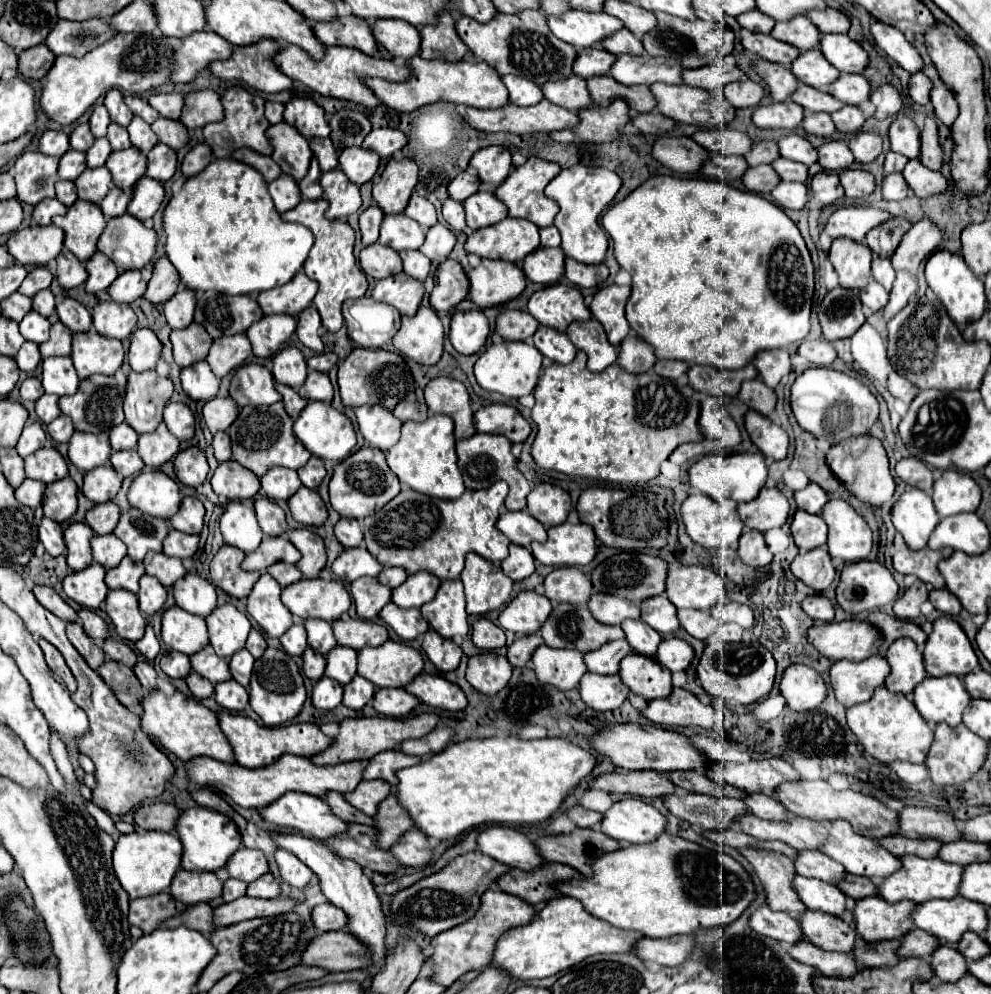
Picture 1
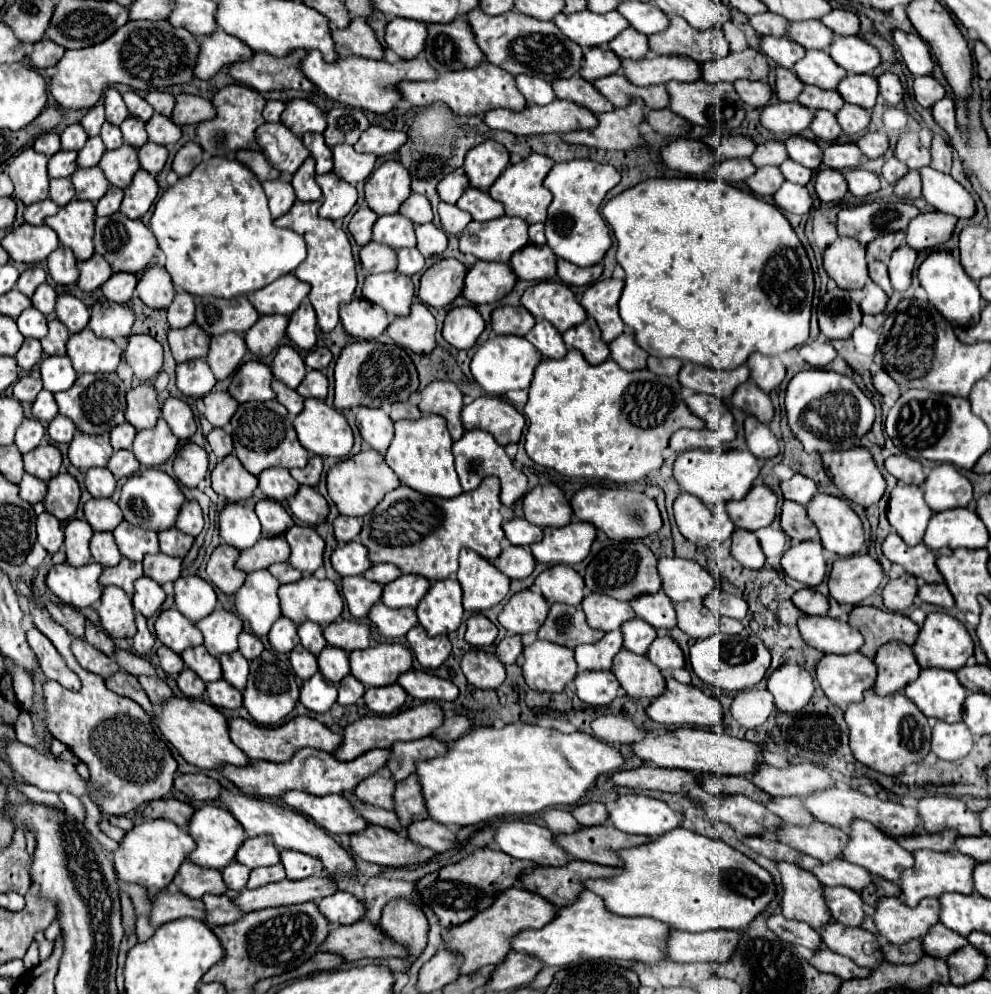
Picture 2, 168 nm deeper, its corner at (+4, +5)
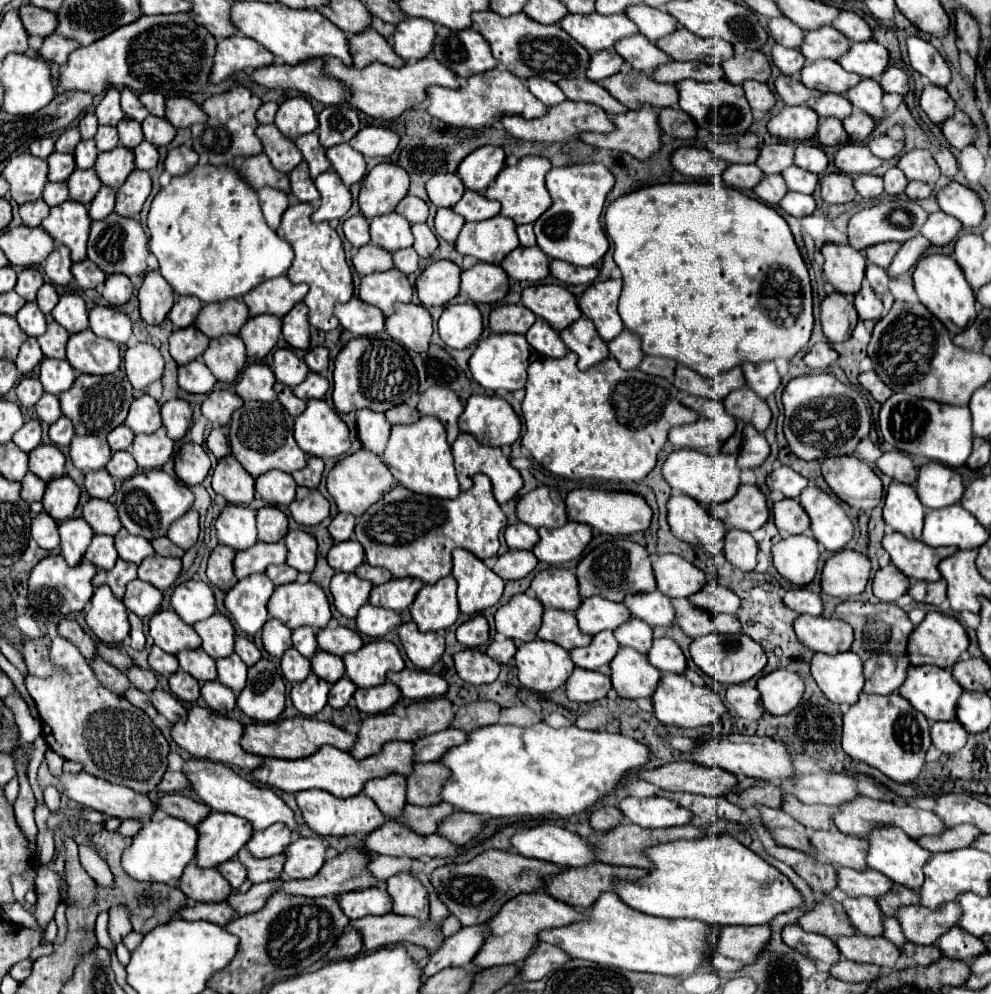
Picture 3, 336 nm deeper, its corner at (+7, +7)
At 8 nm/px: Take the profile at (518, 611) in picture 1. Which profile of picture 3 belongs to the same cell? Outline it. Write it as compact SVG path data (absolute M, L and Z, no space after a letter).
M518 593L496 611L496 631L518 643L532 641L536 639L538 627L542 623L542 613L544 605L538 603L534 595Z

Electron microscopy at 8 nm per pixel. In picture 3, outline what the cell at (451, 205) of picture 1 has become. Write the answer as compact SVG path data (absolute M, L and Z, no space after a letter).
M446 207L438 209L436 219L434 219L434 227L442 239L446 239L448 243L454 243L462 225L464 225L462 215L456 215L452 209L446 209Z

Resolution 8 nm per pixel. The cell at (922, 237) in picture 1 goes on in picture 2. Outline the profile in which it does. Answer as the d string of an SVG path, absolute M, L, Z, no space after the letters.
M941 211L921 213L909 223L907 243L913 245L915 249L947 243L949 237L953 235L955 225L957 225L957 219L953 215L947 215Z

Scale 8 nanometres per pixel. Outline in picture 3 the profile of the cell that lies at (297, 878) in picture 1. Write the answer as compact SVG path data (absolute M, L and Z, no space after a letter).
M296 839L286 847L284 875L288 879L310 879L324 865L324 853L328 849L326 839Z

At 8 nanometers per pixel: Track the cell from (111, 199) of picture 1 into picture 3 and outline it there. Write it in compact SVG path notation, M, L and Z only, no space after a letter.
M104 185L102 191L98 191L98 195L94 197L94 203L90 203L88 213L92 219L106 219L114 211L114 203L116 203L116 189Z

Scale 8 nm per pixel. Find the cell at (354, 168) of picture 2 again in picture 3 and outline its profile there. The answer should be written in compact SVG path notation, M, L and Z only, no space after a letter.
M342 143L342 145L334 145L326 151L330 163L332 163L332 169L342 177L342 181L350 187L352 183L360 181L366 173L366 161L364 157L354 151L348 143Z

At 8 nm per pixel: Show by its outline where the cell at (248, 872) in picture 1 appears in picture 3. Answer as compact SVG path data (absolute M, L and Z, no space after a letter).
M274 823L268 829L254 833L246 843L246 849L250 855L256 855L258 859L262 859L262 857L282 853L290 845L290 841L292 841L290 831L286 831L286 827L282 827L280 823Z

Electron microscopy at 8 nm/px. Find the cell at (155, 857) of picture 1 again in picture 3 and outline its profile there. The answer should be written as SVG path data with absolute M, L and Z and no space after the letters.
M166 815L164 819L152 819L144 823L138 835L132 839L132 845L122 853L122 869L136 881L150 883L170 883L178 881L184 867L194 859L198 833L192 825L182 819L174 819Z

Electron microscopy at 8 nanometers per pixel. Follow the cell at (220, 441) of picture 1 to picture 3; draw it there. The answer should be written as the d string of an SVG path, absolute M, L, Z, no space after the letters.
M216 427L210 431L206 437L208 449L214 453L216 459L230 455L230 445L228 445L228 427Z

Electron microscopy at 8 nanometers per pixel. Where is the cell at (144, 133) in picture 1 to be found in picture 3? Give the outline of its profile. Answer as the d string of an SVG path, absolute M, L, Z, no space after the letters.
M122 119L118 123L118 135L120 135L120 143L128 149L134 149L136 145L142 143L142 129L140 123L134 119Z

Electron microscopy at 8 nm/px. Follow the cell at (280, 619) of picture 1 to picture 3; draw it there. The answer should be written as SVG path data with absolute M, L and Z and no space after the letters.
M266 573L248 575L240 579L228 593L226 593L226 609L232 613L232 619L238 627L254 635L264 627L268 621L268 599L274 591L274 583L266 577Z

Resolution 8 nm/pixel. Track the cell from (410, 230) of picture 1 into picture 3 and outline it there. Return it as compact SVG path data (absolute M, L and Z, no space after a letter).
M386 213L386 215L372 219L370 237L372 237L374 245L378 245L390 253L410 247L414 243L410 223L398 213Z

